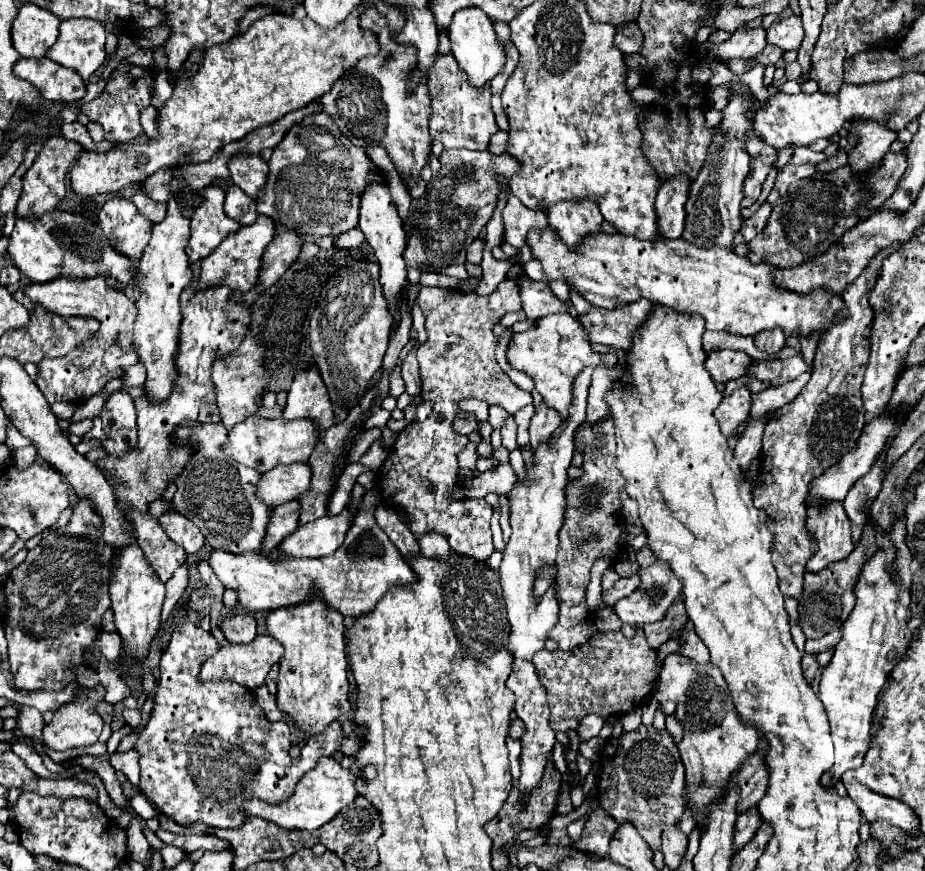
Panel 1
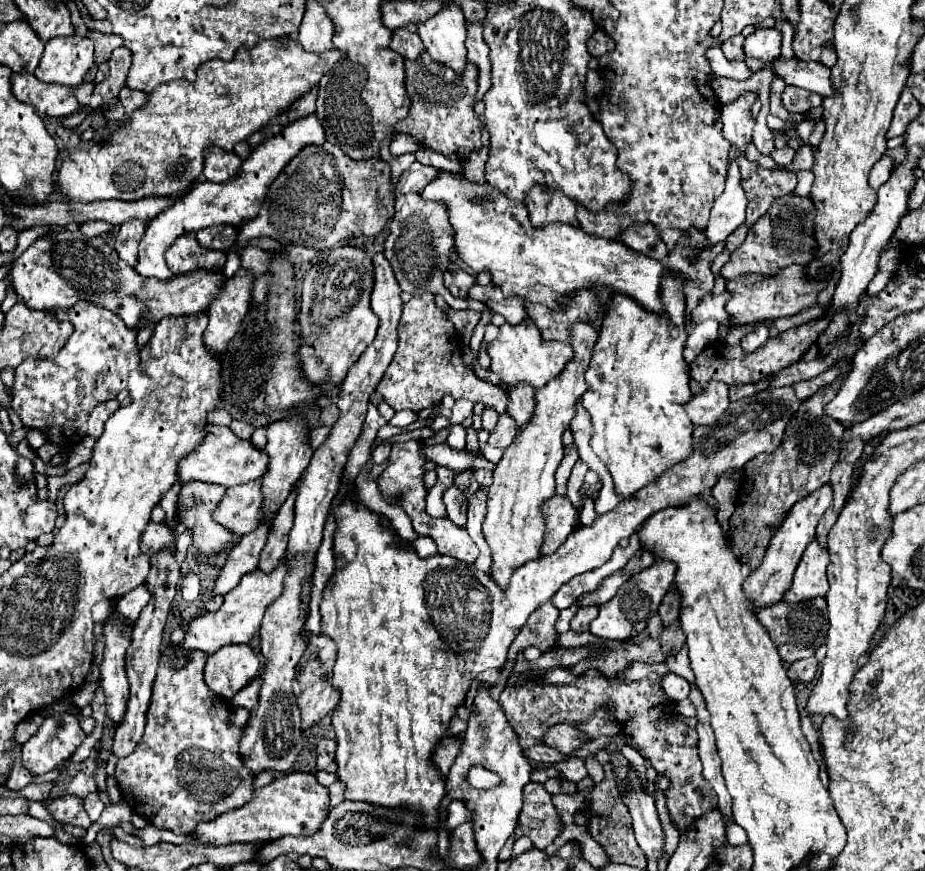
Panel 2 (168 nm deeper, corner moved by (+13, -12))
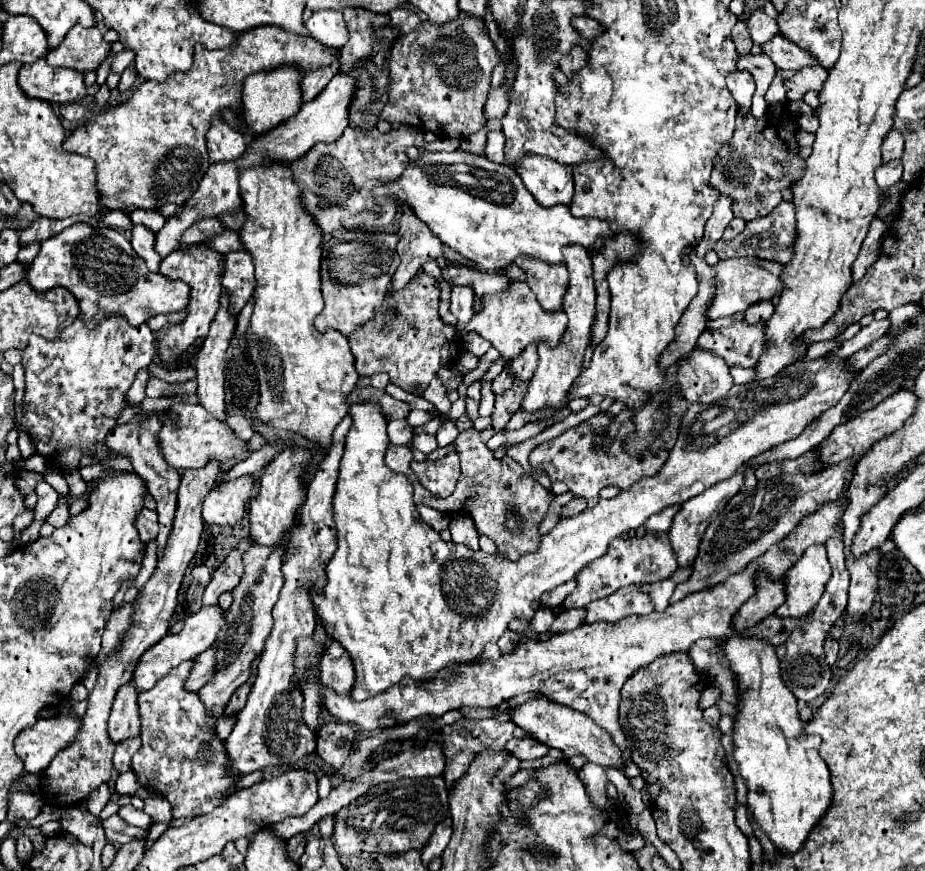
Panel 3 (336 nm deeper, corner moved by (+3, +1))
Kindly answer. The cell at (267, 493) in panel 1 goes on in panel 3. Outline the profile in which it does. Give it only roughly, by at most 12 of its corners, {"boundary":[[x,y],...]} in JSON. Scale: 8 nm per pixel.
{"boundary":[[251,476],[215,486],[203,520],[237,524],[257,484]]}

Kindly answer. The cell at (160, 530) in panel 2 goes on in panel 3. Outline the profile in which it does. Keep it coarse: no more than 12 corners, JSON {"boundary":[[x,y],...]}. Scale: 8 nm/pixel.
{"boundary":[[141,508],[137,530],[143,542],[157,536],[159,522],[153,510]]}

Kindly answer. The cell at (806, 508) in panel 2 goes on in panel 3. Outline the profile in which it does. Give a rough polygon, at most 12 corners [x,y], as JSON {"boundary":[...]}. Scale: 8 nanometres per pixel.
{"boundary":[[757,578],[757,592],[733,616],[743,632],[771,616],[785,600],[785,582]]}

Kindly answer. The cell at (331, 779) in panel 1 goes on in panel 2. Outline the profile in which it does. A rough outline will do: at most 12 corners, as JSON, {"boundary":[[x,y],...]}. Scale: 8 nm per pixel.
{"boundary":[[291,771],[209,823],[211,845],[315,835],[329,789]]}

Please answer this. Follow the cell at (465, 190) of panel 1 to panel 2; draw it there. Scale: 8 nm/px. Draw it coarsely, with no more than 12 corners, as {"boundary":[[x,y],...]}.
{"boundary":[[415,161],[397,183],[383,255],[403,291],[443,297],[455,251],[447,207],[419,197],[443,171]]}

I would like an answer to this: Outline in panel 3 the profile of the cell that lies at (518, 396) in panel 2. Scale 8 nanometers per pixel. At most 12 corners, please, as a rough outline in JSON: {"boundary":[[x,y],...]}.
{"boundary":[[529,344],[509,362],[513,376],[529,382],[537,368],[537,346]]}

